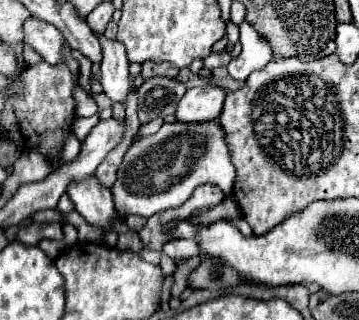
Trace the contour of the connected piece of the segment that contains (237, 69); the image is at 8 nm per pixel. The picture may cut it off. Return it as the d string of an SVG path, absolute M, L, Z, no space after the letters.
M246 21L240 25L240 45L240 55L234 57L226 67L230 77L236 81L246 81L252 71L266 67L274 59L268 39Z

